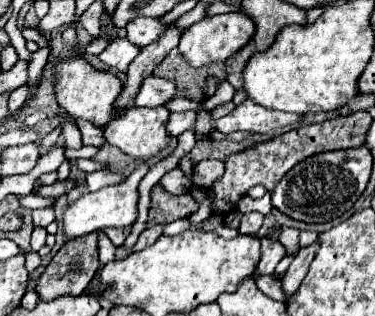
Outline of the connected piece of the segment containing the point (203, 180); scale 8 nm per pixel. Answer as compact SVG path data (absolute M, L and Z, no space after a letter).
M202 160L200 164L194 166L192 170L192 182L196 186L212 186L212 182L220 180L220 176L224 174L224 162L222 160Z

